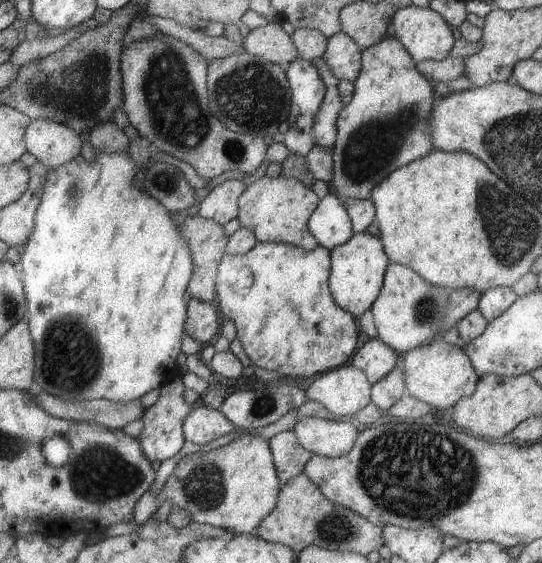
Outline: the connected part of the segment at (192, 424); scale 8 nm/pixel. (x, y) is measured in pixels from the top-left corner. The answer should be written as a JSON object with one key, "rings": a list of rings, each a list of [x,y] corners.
{"rings":[[[201,402],[191,405],[189,413],[182,423],[182,434],[187,441],[195,445],[203,445],[225,435],[237,431],[233,425],[218,409],[214,410]]]}

